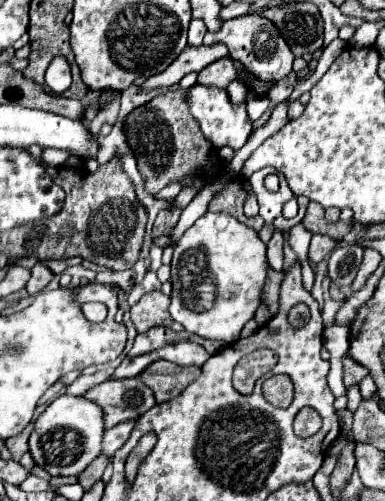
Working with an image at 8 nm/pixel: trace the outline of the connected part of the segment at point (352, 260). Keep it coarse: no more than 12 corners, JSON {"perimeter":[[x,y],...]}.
{"perimeter":[[354,242],[332,250],[328,276],[336,286],[350,286],[364,258]]}

